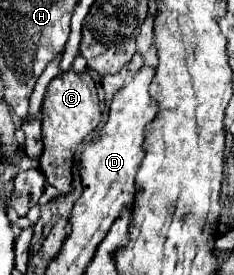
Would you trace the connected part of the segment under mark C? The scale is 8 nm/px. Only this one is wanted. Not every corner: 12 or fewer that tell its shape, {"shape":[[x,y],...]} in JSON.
{"shape":[[60,73],[42,101],[40,171],[72,189],[72,157],[100,123],[90,73]]}

